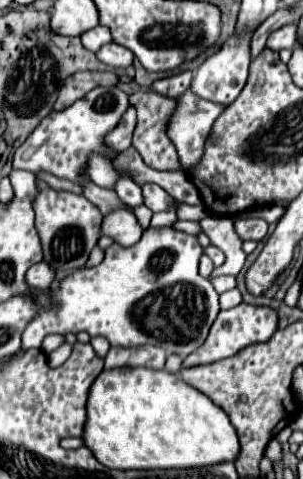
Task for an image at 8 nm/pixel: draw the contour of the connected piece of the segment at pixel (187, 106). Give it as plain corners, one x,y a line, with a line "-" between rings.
185,93
177,101
177,115
169,123
169,139
173,139
183,167
195,165
203,153
205,137
213,121
227,109
227,105
217,105

